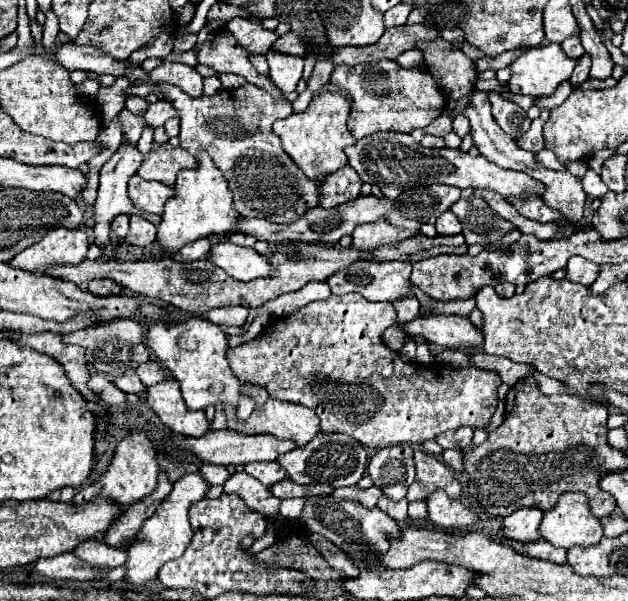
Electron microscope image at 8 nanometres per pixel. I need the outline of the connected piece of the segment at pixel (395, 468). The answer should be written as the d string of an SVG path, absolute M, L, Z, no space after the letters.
M395 445L377 451L369 461L369 477L389 499L401 501L415 479L413 447Z

